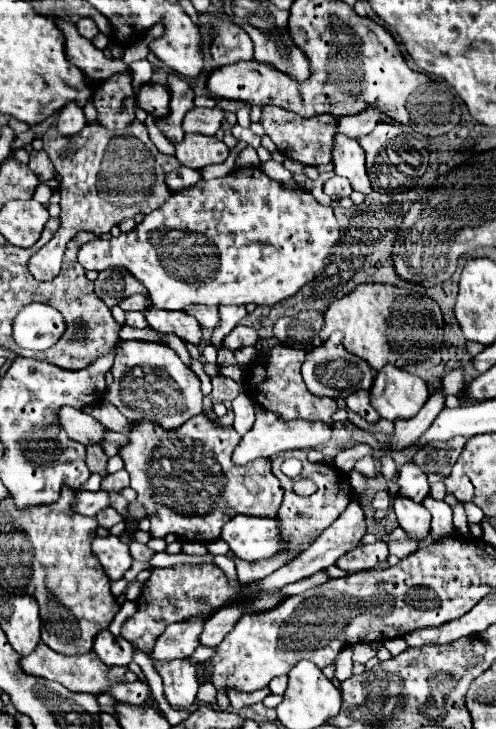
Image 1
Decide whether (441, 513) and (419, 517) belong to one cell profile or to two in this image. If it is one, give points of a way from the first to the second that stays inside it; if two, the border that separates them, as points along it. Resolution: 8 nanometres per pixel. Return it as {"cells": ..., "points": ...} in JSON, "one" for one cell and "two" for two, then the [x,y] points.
{"cells":"two","points":[[423,504],[424,507],[428,511],[430,511],[432,516],[431,534]]}

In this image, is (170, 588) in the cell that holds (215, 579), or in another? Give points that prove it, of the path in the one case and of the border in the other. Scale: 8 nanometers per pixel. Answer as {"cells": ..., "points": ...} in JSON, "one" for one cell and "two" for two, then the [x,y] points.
{"cells":"one","points":[[188,576]]}

